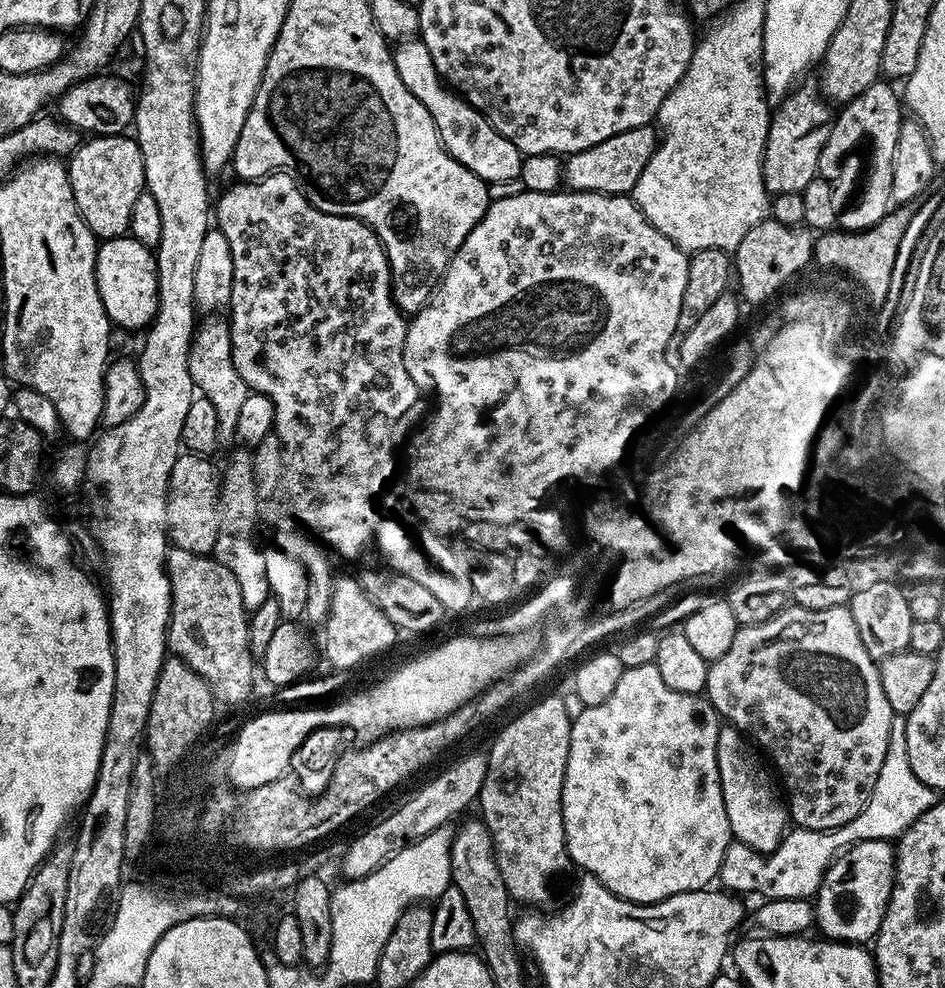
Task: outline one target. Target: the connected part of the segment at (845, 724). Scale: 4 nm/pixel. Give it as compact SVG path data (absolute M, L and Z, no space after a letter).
M789 606L766 622L737 627L734 642L730 642L730 650L726 650L722 658L709 663L706 699L721 721L727 722L743 732L745 737L751 738L755 747L767 757L770 764L772 759L771 767L773 769L776 767L780 771L780 780L784 783L783 795L786 797L786 807L790 813L791 823L796 828L831 832L834 828L849 824L854 818L858 818L858 814L862 814L874 790L874 782L878 782L878 770L882 770L882 762L886 762L886 746L890 742L890 726L894 713L890 710L890 702L886 702L886 694L882 694L877 661L866 650L866 646L862 646L862 638L858 638L858 626L854 626L854 618L847 606L822 610Z

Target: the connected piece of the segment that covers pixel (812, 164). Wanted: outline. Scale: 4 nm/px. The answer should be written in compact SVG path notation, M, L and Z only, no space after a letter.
M815 83L803 84L793 88L781 104L775 105L768 122L762 174L764 189L773 197L804 191L820 171L822 146L826 146L830 138L834 119L833 105L825 99Z

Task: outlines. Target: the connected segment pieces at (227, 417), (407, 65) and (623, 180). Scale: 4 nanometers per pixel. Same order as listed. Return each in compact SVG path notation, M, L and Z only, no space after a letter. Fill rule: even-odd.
M216 314L209 315L208 321L205 324L203 321L197 327L188 361L190 362L190 378L195 391L214 405L218 417L219 447L231 449L237 443L238 417L250 389L246 386L242 374L238 372L238 366L234 364L232 330L229 321L219 320L218 317L219 315Z
M405 38L395 45L392 57L398 70L398 78L430 110L430 118L434 118L434 126L444 143L444 149L456 159L466 170L470 170L478 179L488 184L505 184L508 180L519 177L522 157L519 150L463 96L447 87L436 73L434 62L430 58L430 50L426 50L423 40Z
M652 124L614 134L598 146L590 146L581 152L574 152L562 164L562 180L573 192L601 192L611 196L623 196L635 189L638 178L656 153L658 132Z

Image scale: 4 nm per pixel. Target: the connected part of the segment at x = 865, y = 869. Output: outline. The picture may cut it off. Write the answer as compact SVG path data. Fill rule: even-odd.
M860 840L856 844L853 844L851 848L845 848L831 864L828 865L828 869L824 871L824 880L820 883L820 889L816 891L814 897L814 924L818 929L820 927L819 935L826 940L838 940L841 944L858 944L861 946L867 945L869 942L875 941L876 935L880 933L880 927L882 926L882 918L886 914L888 909L888 903L890 902L890 894L892 893L892 887L896 881L896 850L895 847L889 841L886 840Z

